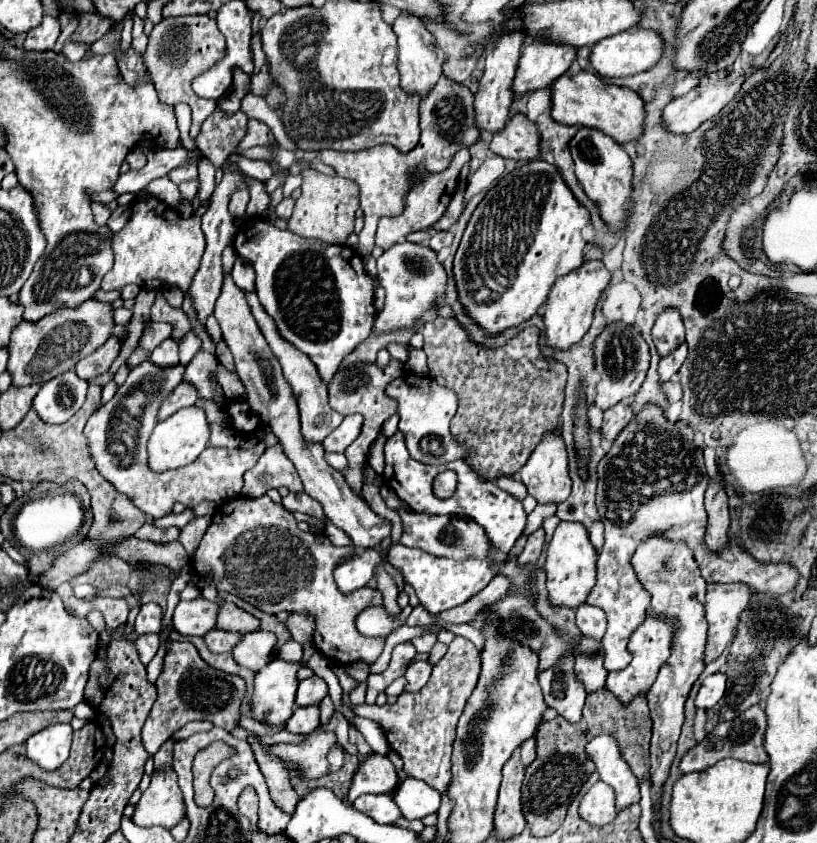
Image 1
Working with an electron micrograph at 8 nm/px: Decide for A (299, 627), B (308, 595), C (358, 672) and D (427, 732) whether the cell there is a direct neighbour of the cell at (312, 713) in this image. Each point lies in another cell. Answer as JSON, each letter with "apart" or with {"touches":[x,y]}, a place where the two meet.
{"A":"apart","B":"apart","C":"apart","D":"apart"}

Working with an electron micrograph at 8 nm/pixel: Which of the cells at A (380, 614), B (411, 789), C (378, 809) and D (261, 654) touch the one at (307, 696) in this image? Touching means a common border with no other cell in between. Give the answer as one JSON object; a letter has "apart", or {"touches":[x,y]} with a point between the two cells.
{"A":"apart","B":"apart","C":"apart","D":"apart"}

